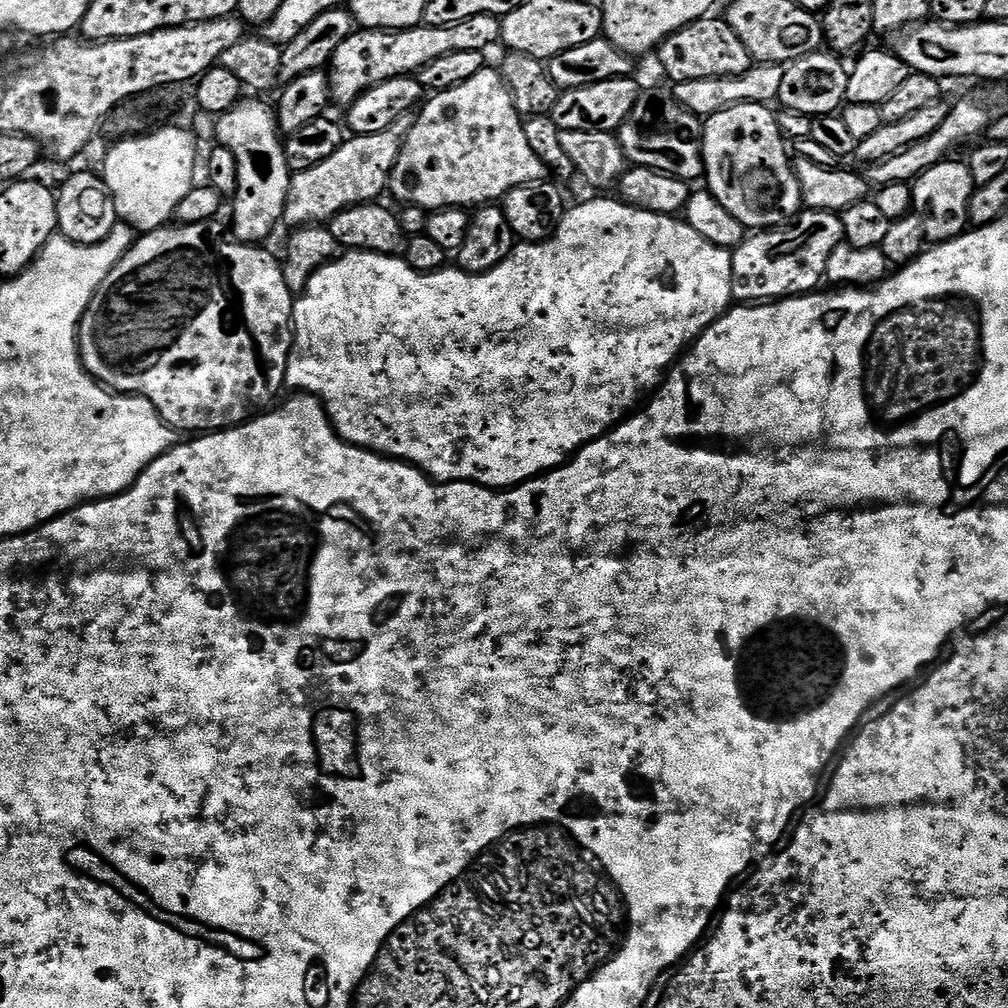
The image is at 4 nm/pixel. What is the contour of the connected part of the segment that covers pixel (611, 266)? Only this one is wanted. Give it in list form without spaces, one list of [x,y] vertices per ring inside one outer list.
[[[613,198],[613,200],[588,200],[585,204],[578,205],[577,208],[569,207],[565,211],[563,218],[560,219],[560,225],[556,228],[556,233],[550,239],[543,240],[541,244],[517,243],[516,247],[512,249],[511,256],[504,259],[498,266],[494,266],[494,270],[483,272],[482,274],[463,272],[459,266],[445,266],[439,268],[437,272],[419,272],[410,267],[407,259],[401,258],[399,255],[383,256],[377,252],[348,250],[339,258],[329,260],[328,263],[323,264],[310,277],[306,290],[292,305],[292,349],[288,355],[284,382],[289,389],[291,387],[296,388],[292,390],[300,394],[315,396],[323,404],[328,421],[332,423],[332,429],[344,439],[345,444],[367,448],[370,452],[379,452],[382,456],[412,464],[437,482],[461,480],[471,484],[480,484],[483,488],[503,490],[505,488],[514,488],[517,484],[524,484],[527,480],[534,479],[535,476],[542,476],[546,472],[553,472],[555,468],[562,467],[581,448],[586,447],[587,444],[594,442],[598,438],[602,438],[607,432],[612,431],[621,420],[633,415],[641,401],[660,387],[668,369],[680,359],[685,349],[694,343],[719,316],[724,315],[729,308],[733,307],[733,304],[732,252],[729,249],[722,246],[714,246],[714,242],[706,242],[706,238],[702,238],[702,234],[698,234],[698,230],[694,230],[683,219],[676,216],[659,216],[656,212],[632,208],[619,198]]]

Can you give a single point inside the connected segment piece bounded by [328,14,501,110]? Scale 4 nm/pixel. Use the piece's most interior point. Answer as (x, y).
(370, 56)

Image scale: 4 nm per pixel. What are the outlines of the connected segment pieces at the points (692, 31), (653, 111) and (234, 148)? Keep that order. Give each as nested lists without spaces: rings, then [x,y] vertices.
[[[714,17],[698,19],[680,28],[660,44],[656,58],[659,58],[665,74],[672,80],[671,83],[698,78],[740,76],[753,67],[752,55],[743,46],[727,19]]]
[[[641,91],[634,110],[630,110],[628,119],[618,129],[618,135],[629,165],[650,168],[689,182],[699,181],[703,177],[701,117],[679,104],[671,91]]]
[[[242,98],[230,110],[215,117],[215,139],[219,147],[229,148],[238,162],[238,186],[230,200],[231,235],[243,244],[259,245],[276,227],[281,227],[293,172],[286,162],[284,140],[273,105],[268,105],[264,98],[252,99],[256,100]]]

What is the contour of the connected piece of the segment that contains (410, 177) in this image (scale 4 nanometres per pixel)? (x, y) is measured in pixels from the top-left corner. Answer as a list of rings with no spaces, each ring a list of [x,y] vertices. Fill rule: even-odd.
[[[485,66],[472,78],[437,91],[431,98],[419,109],[388,179],[388,192],[401,200],[401,205],[472,210],[503,201],[506,193],[518,186],[539,184],[545,179],[544,164],[530,150],[524,120],[495,67]]]

